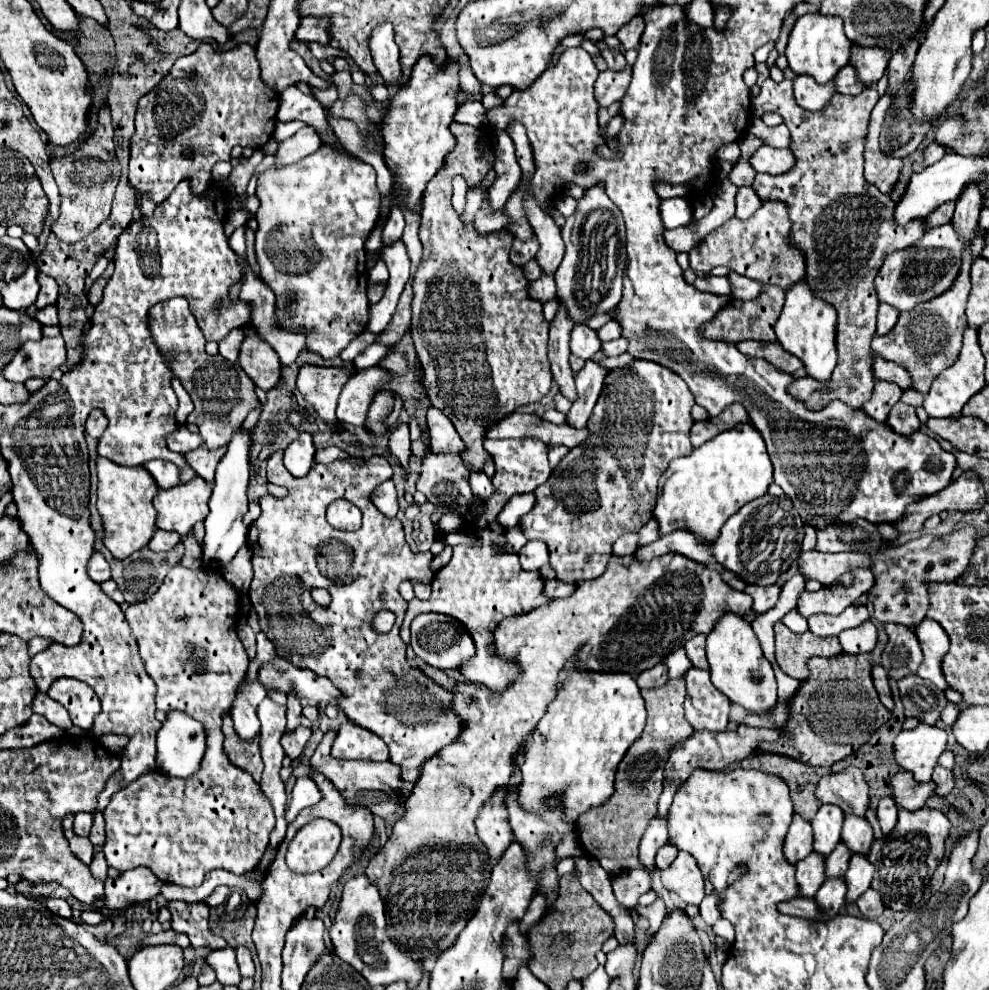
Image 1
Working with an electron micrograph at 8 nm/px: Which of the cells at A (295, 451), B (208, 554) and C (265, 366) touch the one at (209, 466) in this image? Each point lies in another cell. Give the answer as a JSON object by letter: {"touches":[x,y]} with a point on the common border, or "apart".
{"A":"apart","B":{"touches":[217,465]},"C":"apart"}

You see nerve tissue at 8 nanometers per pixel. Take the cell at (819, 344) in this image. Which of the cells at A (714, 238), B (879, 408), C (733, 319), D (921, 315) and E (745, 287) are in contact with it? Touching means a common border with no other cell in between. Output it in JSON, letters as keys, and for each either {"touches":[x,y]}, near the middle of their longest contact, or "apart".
{"A":{"touches":[794,284]},"B":"apart","C":{"touches":[777,317]},"D":"apart","E":"apart"}

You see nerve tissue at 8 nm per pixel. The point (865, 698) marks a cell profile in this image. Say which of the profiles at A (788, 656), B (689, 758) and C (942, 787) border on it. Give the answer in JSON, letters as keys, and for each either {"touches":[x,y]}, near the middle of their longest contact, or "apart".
{"A":{"touches":[818,656]},"B":{"touches":[771,741]},"C":"apart"}

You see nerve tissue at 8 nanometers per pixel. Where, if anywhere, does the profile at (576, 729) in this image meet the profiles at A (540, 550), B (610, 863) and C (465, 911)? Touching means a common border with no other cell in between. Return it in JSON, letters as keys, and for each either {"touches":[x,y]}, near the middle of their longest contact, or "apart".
{"A":"apart","B":{"touches":[621,761]},"C":{"touches":[604,672]}}

